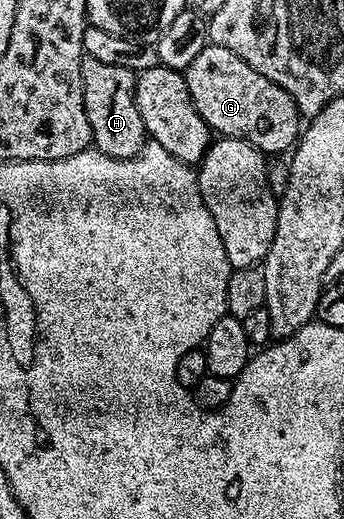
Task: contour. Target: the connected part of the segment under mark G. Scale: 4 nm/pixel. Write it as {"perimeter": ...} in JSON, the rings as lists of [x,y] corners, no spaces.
{"perimeter":[[[208,43],[201,54],[193,58],[185,75],[193,106],[197,106],[197,114],[201,114],[212,133],[248,140],[264,154],[294,149],[301,135],[301,117],[293,98],[289,98],[277,82],[269,82],[269,78],[257,74],[257,70],[237,58],[233,50]]]}

